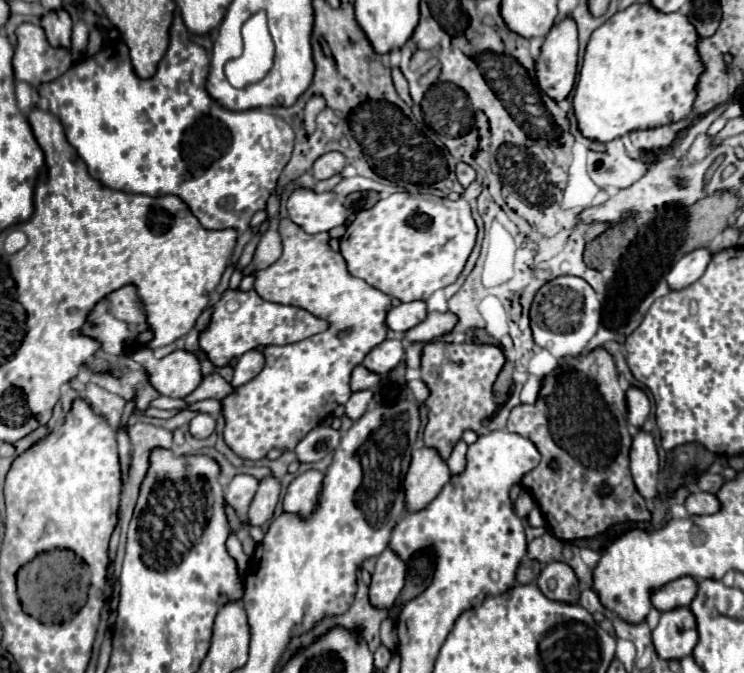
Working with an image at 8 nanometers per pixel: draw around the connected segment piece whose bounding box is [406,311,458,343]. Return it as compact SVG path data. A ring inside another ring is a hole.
M450 311L446 313L430 313L420 325L416 325L414 329L410 329L406 333L406 339L408 341L434 341L434 339L440 339L442 335L448 335L454 325L458 323L458 317Z

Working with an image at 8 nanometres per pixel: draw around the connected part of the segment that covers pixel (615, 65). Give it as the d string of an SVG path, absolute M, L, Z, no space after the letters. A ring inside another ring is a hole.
M634 3L624 11L614 13L600 25L586 47L584 63L578 75L572 107L578 121L578 131L596 141L612 141L634 129L652 129L684 119L694 103L694 85L702 73L700 57L696 55L696 29L682 13L660 13L652 5Z

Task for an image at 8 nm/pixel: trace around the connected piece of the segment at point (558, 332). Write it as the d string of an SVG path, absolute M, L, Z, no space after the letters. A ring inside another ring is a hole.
M556 277L538 289L530 307L534 343L556 357L578 357L600 327L600 301L594 289L580 277Z

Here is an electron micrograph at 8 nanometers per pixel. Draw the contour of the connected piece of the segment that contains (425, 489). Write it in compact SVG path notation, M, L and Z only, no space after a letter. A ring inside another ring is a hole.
M414 449L412 463L404 479L404 503L408 511L420 511L436 499L436 493L452 479L448 465L434 449Z

